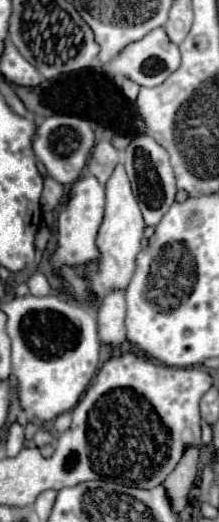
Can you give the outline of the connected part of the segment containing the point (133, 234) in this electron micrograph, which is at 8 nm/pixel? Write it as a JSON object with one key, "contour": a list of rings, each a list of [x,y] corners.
{"contour":[[[118,165],[106,183],[106,215],[104,215],[104,221],[98,231],[100,259],[96,261],[96,269],[86,273],[92,295],[96,299],[104,299],[108,293],[128,287],[128,281],[132,279],[132,273],[136,271],[136,255],[142,249],[144,229],[146,229],[146,225],[144,225],[140,207],[132,195],[126,171],[122,165]]]}

